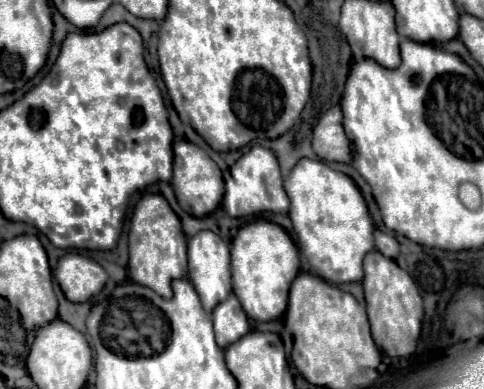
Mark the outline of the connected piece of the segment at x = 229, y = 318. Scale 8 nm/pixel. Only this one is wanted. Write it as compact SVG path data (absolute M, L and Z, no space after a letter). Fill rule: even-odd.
M230 294L222 304L218 304L212 312L214 320L214 332L216 332L216 344L220 348L226 348L228 344L240 340L250 332L250 322L246 312L242 310L238 298Z

